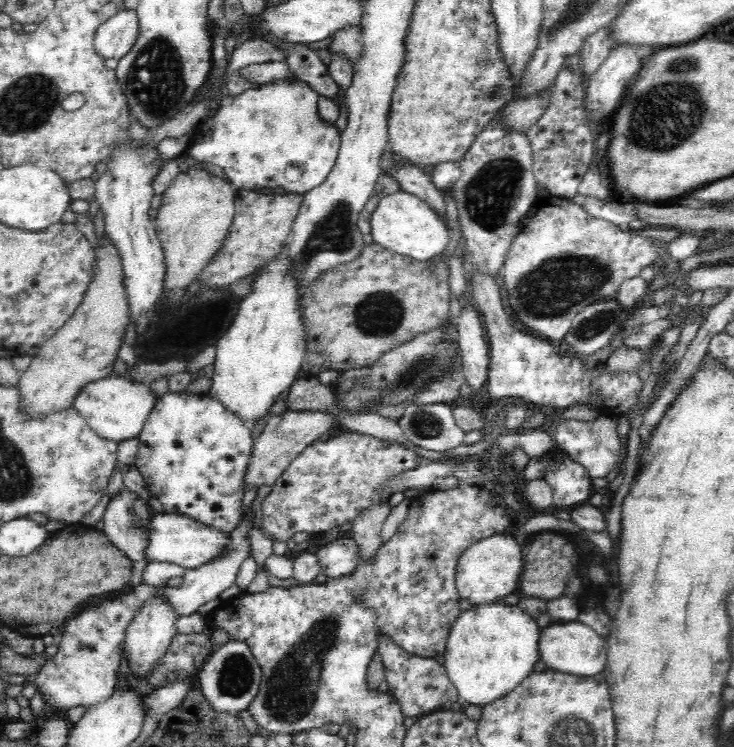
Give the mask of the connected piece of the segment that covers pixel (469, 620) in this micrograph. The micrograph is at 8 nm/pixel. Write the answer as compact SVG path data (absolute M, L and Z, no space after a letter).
M496 602L473 605L470 610L461 612L449 628L443 664L458 696L470 705L483 708L516 688L540 660L538 641L541 632L536 620L518 606Z

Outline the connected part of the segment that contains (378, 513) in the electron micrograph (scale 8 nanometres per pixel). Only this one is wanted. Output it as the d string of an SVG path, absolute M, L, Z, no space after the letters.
M383 499L353 518L352 539L358 545L360 559L371 559L384 543L381 539L381 528L390 511L388 499Z

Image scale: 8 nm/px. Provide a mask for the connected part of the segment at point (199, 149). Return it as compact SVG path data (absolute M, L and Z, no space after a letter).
M293 74L291 79L272 80L236 97L224 95L216 115L202 122L191 134L187 155L196 162L210 163L221 168L235 191L280 187L288 192L304 195L326 180L340 150L338 128L321 118L319 98L317 90L313 90L306 81Z

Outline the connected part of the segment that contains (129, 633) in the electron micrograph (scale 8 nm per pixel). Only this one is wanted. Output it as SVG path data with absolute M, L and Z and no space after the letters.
M155 596L148 600L133 616L126 629L124 638L124 670L130 671L139 679L145 676L156 666L156 663L168 651L169 645L179 632L176 629L176 621L180 618L175 608L165 596Z

